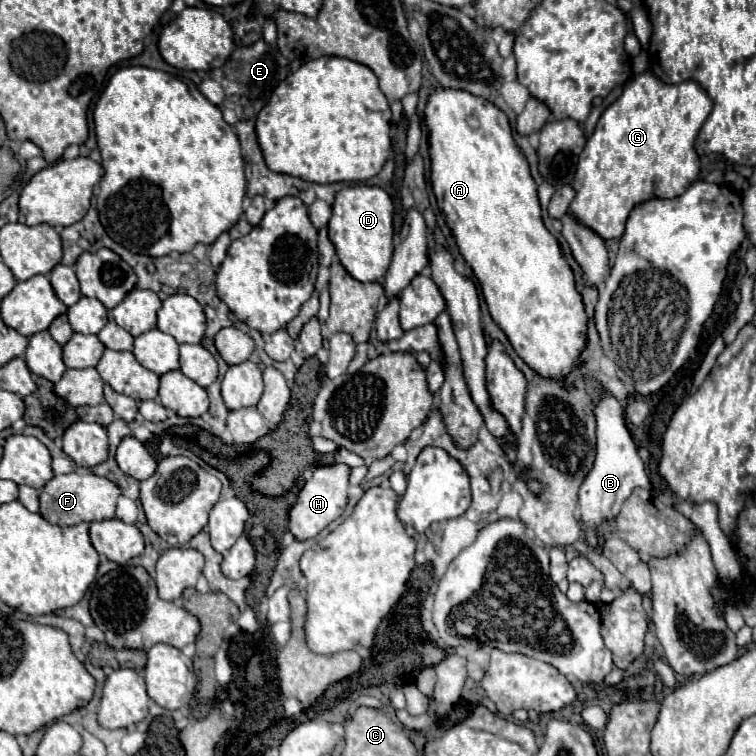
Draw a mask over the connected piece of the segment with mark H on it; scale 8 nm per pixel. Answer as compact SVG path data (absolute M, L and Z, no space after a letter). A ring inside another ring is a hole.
M329 464L329 466L319 466L313 472L313 478L309 478L303 486L303 490L297 494L297 502L289 512L289 530L297 540L307 540L315 538L323 528L327 528L333 520L337 520L347 502L347 490L349 490L349 474L351 468L347 464Z

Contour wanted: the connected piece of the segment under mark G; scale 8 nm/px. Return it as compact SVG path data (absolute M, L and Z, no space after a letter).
M651 72L633 76L627 82L623 94L605 108L595 126L595 132L587 138L587 146L579 156L579 166L573 182L577 194L569 208L571 214L575 214L579 222L587 222L587 226L591 226L605 240L621 238L625 230L625 220L635 202L643 202L643 198L653 198L655 194L667 194L667 198L683 194L687 182L693 182L699 176L701 162L695 152L695 140L711 110L713 100L695 80L665 84Z

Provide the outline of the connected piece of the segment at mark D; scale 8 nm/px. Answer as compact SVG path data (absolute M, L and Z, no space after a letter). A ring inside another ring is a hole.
M349 186L343 188L335 196L333 204L333 216L329 220L329 238L337 250L337 256L345 270L359 282L377 282L385 276L391 264L391 254L393 254L393 202L389 194L383 188L377 186Z

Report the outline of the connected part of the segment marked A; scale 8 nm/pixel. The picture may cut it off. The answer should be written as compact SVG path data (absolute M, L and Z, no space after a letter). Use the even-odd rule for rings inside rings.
M437 90L425 108L429 128L431 184L437 204L453 232L453 238L481 284L483 298L497 326L507 334L513 350L541 378L563 380L581 364L581 352L587 346L587 314L581 294L575 288L575 276L567 264L557 238L541 220L537 184L529 164L513 140L507 116L493 106L463 94L463 90Z

